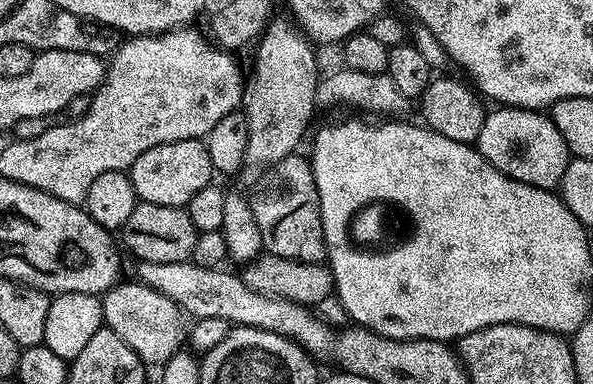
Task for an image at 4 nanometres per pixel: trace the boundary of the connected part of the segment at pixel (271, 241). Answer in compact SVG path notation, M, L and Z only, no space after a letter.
M292 155L276 161L266 170L259 194L253 197L255 222L261 231L263 248L278 257L294 257L310 265L327 261L327 244L323 241L319 196L310 160Z

